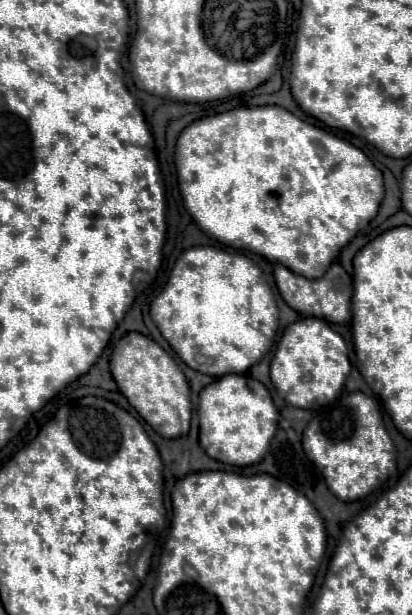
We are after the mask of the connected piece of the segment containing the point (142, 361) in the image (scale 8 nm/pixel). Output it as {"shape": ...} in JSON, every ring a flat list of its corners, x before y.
{"shape":[[127,333,115,345,109,365,129,405,155,429,155,433,167,439,175,439,189,431,191,421,189,385,175,359,161,345,157,345,147,335]]}

